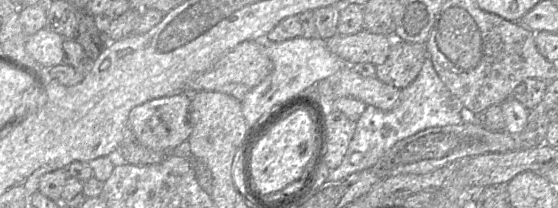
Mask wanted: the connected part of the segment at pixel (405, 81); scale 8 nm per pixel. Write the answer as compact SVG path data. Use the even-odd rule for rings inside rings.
M393 40L387 59L376 65L376 77L388 85L403 89L416 79L427 57L425 44Z

